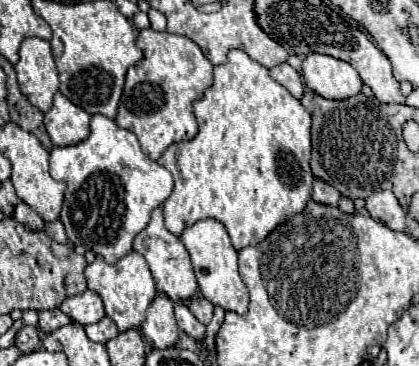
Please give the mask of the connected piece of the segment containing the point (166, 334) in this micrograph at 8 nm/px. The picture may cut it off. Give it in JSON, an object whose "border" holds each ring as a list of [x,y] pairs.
{"border":[[[159,294],[151,302],[147,310],[147,318],[141,326],[143,338],[151,348],[171,348],[179,340],[179,328],[175,322],[175,312],[173,312],[173,302],[165,296]]]}

